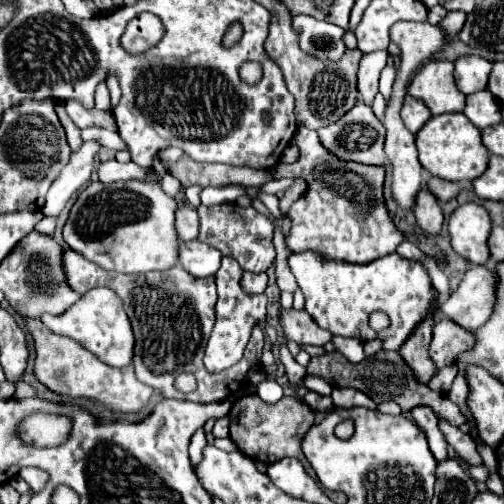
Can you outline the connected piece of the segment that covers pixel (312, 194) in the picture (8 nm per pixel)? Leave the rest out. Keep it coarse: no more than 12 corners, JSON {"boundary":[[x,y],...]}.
{"boundary":[[317,132],[277,172],[307,192],[289,210],[291,251],[353,264],[405,234],[385,206],[385,168],[337,160]]}

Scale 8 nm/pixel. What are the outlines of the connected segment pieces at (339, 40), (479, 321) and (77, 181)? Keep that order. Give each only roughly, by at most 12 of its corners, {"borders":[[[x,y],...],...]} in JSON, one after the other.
{"borders":[[[295,16],[301,48],[321,60],[339,60],[345,30],[313,16]],[[473,266],[441,314],[475,332],[493,314],[497,272]],[[85,142],[47,192],[45,216],[59,216],[89,182],[101,146]]]}

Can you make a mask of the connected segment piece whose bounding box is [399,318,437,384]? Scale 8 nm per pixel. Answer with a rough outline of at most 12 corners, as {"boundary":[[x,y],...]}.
{"boundary":[[433,318],[419,324],[399,354],[421,384],[437,372],[429,356]]}

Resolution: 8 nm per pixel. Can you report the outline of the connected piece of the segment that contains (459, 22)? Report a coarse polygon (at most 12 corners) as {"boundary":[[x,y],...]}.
{"boundary":[[449,12],[441,28],[455,36],[465,24],[465,12]]}

